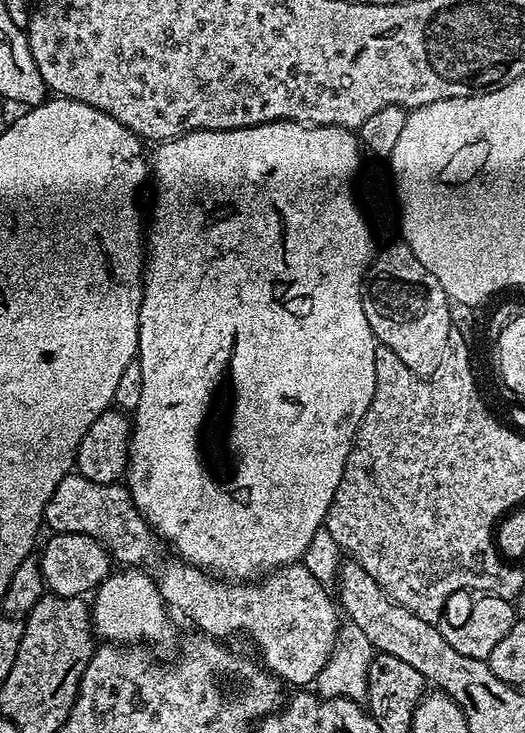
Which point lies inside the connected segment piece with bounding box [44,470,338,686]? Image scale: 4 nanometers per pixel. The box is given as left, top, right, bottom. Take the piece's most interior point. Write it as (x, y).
(288, 612)

